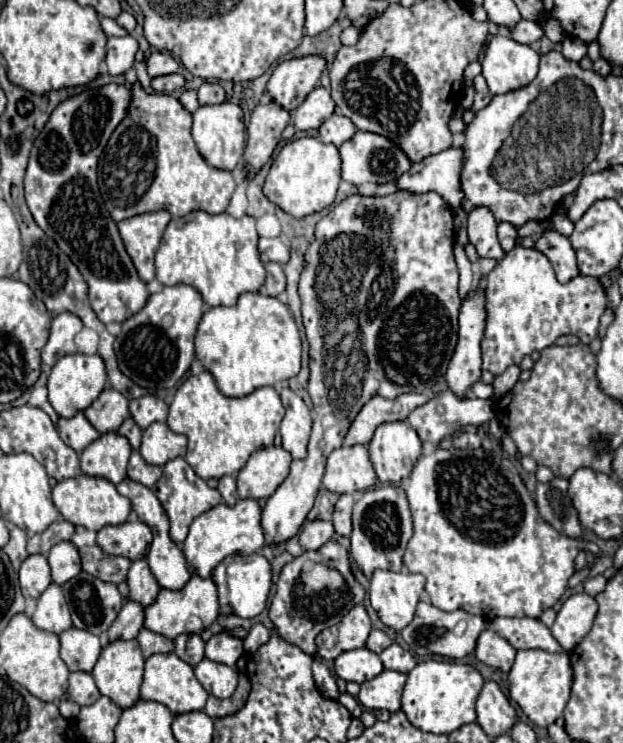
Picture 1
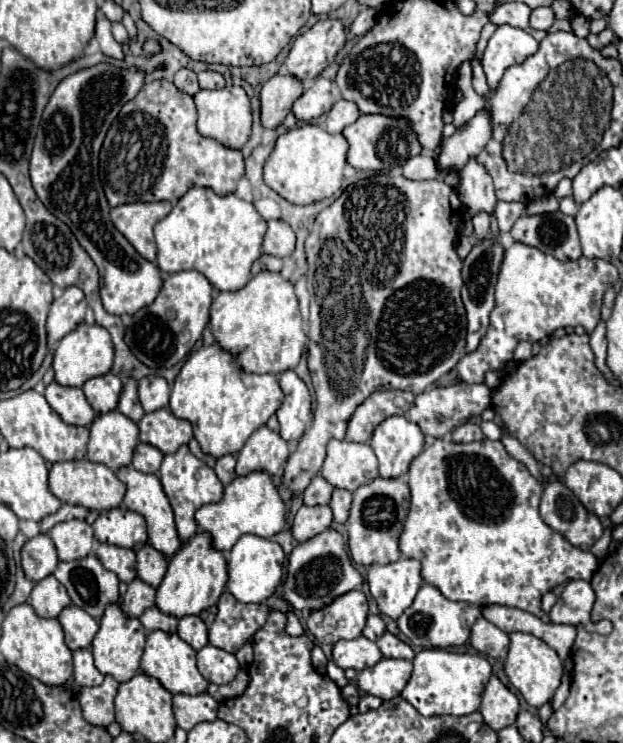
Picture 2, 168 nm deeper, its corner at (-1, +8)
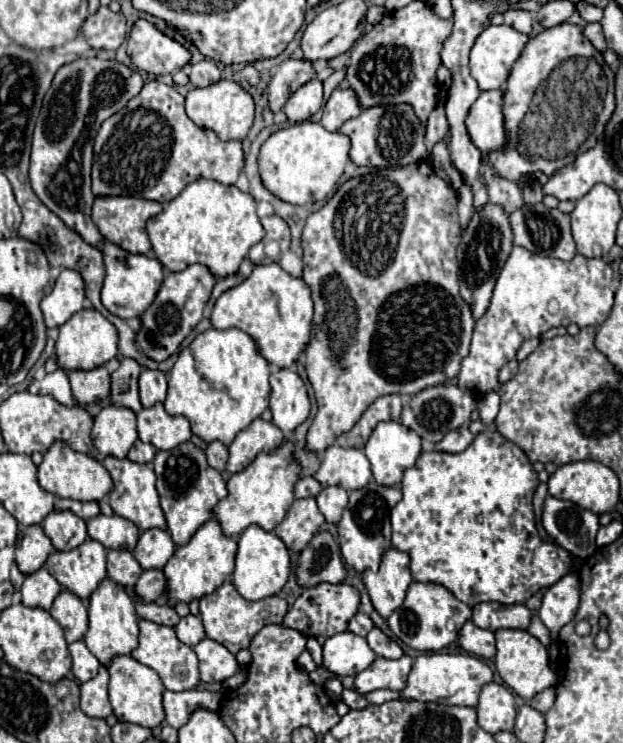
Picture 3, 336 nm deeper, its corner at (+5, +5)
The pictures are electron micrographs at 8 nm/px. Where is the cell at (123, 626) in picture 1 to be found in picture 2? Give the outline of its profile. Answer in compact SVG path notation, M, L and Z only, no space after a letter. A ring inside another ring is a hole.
M132 580L128 584L128 592L120 598L120 608L128 618L138 618L144 610L154 606L156 590L142 580Z

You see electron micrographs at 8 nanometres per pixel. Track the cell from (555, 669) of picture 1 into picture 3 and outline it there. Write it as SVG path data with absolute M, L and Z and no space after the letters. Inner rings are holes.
M498 629L496 631L496 669L504 683L512 687L522 699L532 699L546 687L556 685L556 673L548 665L546 647L524 629Z

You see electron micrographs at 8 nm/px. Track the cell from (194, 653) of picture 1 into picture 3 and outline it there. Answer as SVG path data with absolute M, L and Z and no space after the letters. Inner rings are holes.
M186 615L180 619L180 623L174 627L176 629L176 635L182 643L194 647L196 643L200 643L206 633L204 633L204 625L202 625L202 619L200 617L194 617L194 615Z

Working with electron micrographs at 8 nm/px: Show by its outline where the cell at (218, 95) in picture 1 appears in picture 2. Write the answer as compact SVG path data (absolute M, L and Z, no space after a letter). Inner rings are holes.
M206 70L206 72L200 72L198 74L198 82L200 82L200 88L224 88L224 76L218 74L218 72L212 72L212 70Z

